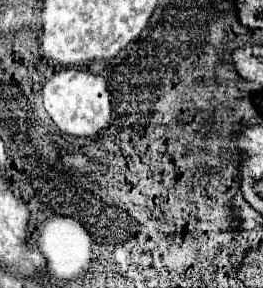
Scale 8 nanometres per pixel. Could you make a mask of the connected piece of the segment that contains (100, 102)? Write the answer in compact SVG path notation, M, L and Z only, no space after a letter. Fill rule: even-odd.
M75 68L61 70L43 86L43 104L57 128L69 136L87 138L99 134L111 120L111 96L103 76Z

